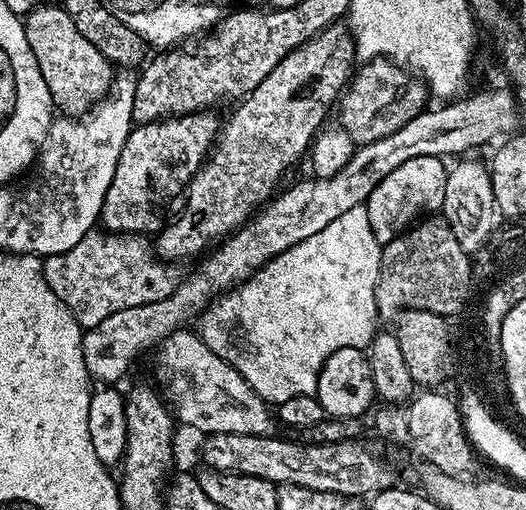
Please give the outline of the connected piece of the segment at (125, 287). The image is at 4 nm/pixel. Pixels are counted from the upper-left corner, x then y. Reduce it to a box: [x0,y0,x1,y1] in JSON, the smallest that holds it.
[44,231,182,329]

